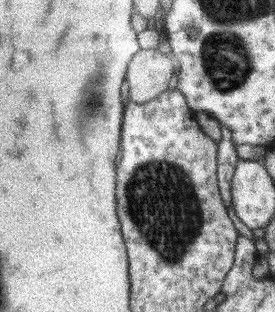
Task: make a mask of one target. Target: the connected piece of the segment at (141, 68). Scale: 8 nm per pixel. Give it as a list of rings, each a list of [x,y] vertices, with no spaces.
[[[141,49],[130,63],[130,71],[127,74],[129,102],[134,102],[134,104],[148,104],[148,102],[158,100],[168,90],[170,80],[174,76],[174,71],[176,71],[176,62],[172,56],[161,53],[159,49]]]

